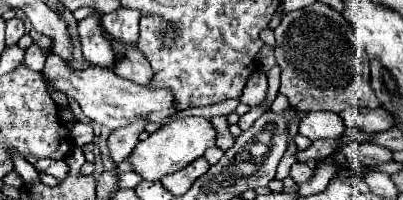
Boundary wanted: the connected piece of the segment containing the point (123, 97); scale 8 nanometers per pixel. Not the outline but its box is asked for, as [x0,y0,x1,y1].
[43,53,175,129]

